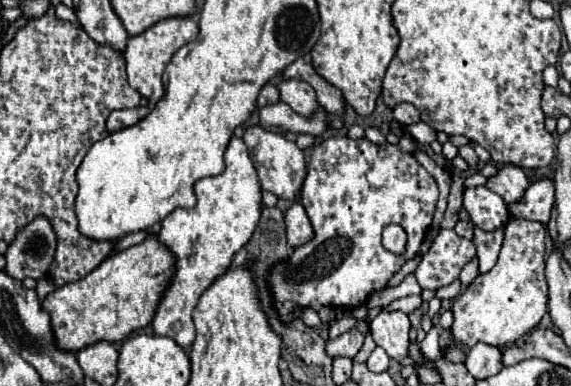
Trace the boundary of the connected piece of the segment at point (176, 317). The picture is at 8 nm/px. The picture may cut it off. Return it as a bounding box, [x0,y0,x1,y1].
[152,137,260,347]

